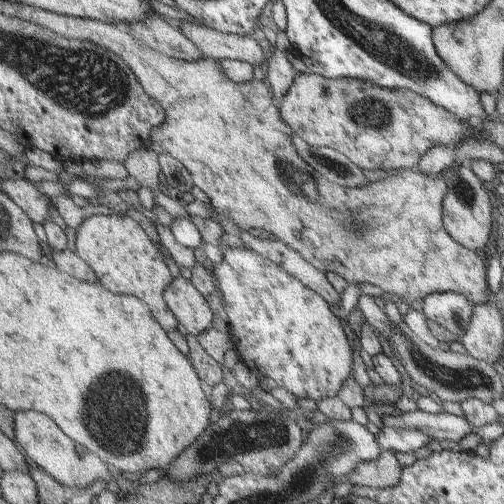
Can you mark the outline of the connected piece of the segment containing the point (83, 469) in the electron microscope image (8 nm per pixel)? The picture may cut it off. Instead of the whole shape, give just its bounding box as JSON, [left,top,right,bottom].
[12,410,109,493]

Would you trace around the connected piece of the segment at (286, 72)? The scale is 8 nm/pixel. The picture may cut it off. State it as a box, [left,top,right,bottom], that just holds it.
[265,48,297,107]

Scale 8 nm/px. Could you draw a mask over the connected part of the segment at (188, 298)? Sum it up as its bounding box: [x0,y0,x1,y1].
[163,277,211,337]

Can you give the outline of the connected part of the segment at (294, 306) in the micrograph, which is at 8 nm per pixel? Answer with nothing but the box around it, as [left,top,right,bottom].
[212,246,351,402]

